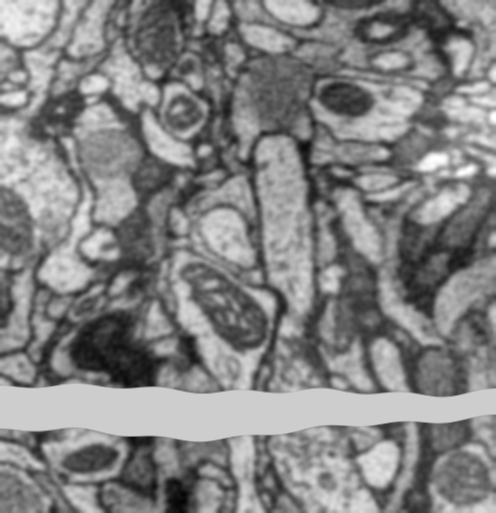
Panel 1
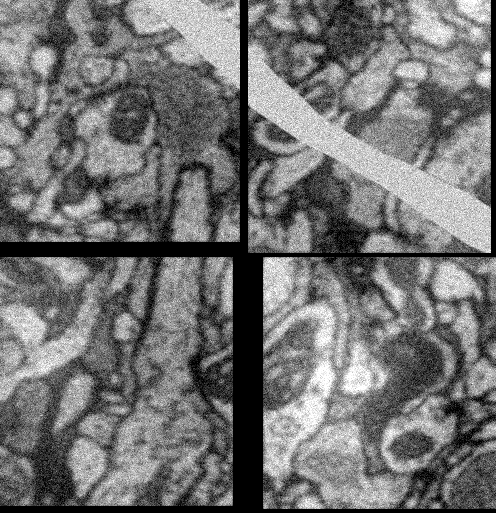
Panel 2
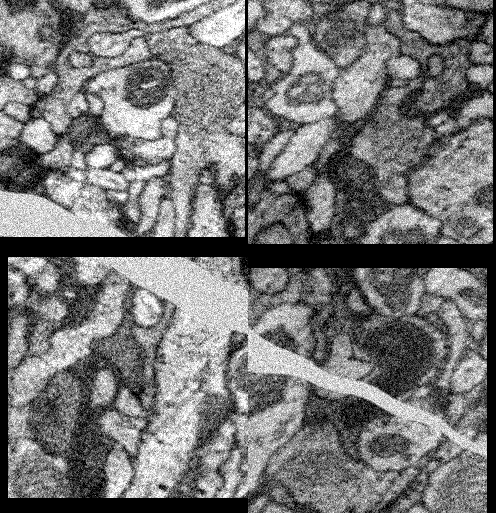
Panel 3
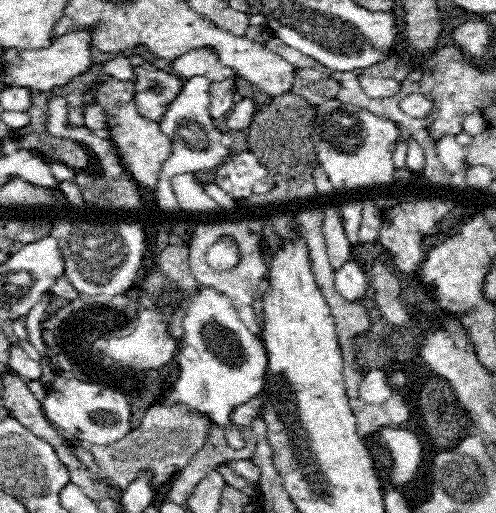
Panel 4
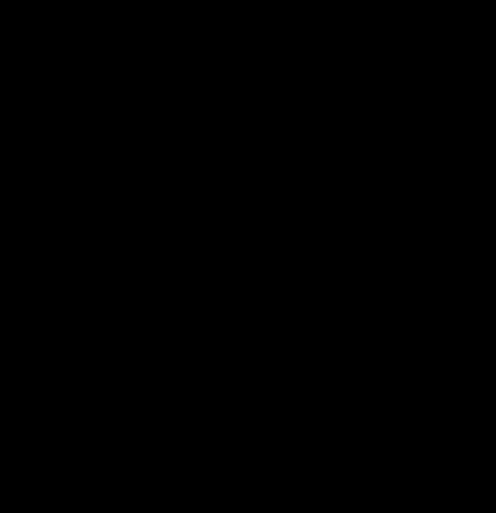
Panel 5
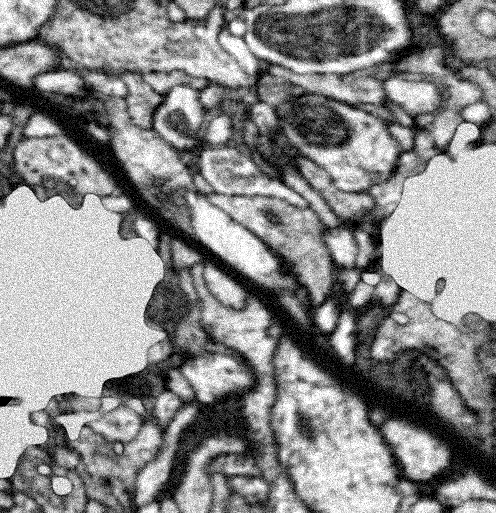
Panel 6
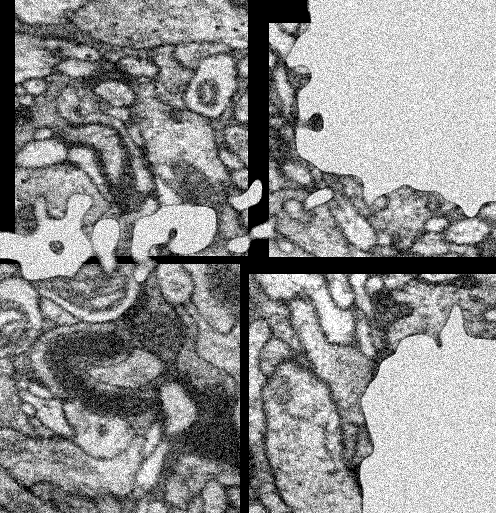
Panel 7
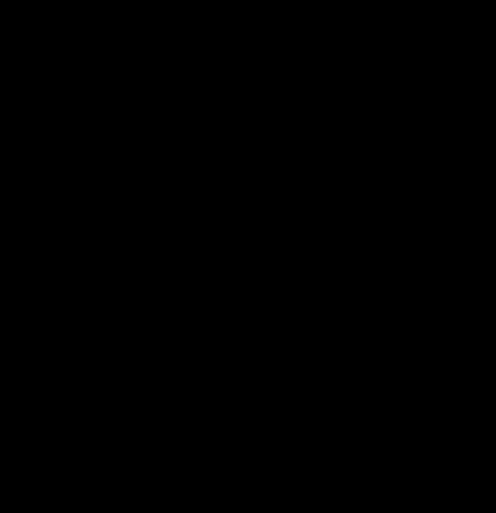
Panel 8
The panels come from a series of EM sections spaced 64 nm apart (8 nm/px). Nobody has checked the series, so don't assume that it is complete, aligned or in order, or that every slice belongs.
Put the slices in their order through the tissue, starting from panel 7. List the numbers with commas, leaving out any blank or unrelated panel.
7, 6, 4, 3, 2, 1

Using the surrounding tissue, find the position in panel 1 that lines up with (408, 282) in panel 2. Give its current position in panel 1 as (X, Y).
(96, 267)

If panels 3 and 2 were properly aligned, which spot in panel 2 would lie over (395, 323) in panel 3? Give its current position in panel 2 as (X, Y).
(409, 332)

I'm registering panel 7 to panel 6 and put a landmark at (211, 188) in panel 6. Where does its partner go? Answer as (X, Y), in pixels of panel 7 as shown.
(238, 168)

